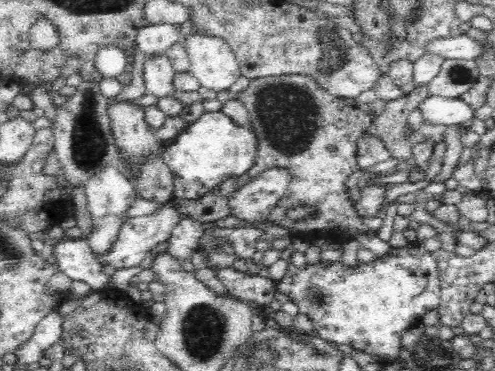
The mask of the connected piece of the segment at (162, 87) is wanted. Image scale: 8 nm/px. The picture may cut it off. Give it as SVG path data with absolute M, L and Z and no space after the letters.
M164 56L152 58L144 64L143 79L145 83L145 93L154 95L156 99L164 100L172 96L175 90L176 70L172 67L170 60Z

